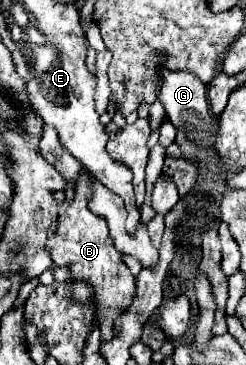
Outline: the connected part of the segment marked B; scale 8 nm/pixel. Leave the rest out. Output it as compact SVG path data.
M83 173L83 175L79 175L79 183L75 187L75 199L71 203L63 203L63 207L59 209L55 235L51 235L51 239L47 239L47 251L51 251L51 259L57 267L69 267L71 281L91 283L91 289L93 289L91 303L95 301L95 313L99 319L101 339L103 339L103 343L107 343L115 337L115 319L121 315L121 311L127 311L127 307L131 305L131 299L135 295L135 277L129 273L129 269L121 261L119 251L113 247L113 239L109 235L109 227L105 223L105 219L99 219L97 215L93 215L87 209L89 197L91 197L91 183L89 183L89 175Z

